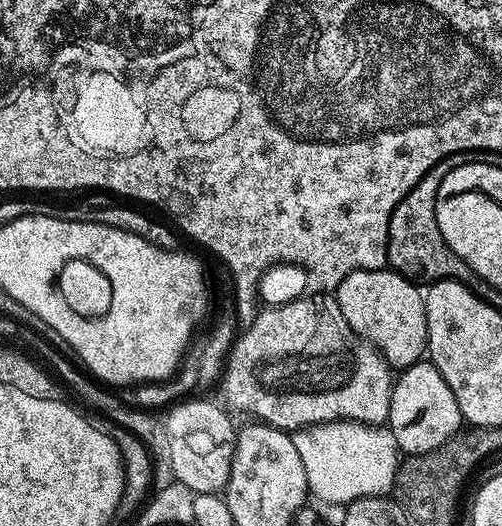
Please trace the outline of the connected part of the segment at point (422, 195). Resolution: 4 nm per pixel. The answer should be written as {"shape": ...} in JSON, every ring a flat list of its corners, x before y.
{"shape":[[467,150,459,153,459,159,453,154,442,158,432,169,426,171,421,181,417,183,401,199,393,213,390,215,389,237,387,238,388,266,407,278,424,283,431,283,437,279,458,279,463,275,466,282,470,282,474,275,465,261,453,253,445,239,441,236,440,226,436,219,436,197,441,181,445,175,461,165,473,164,473,157,467,155]]}

